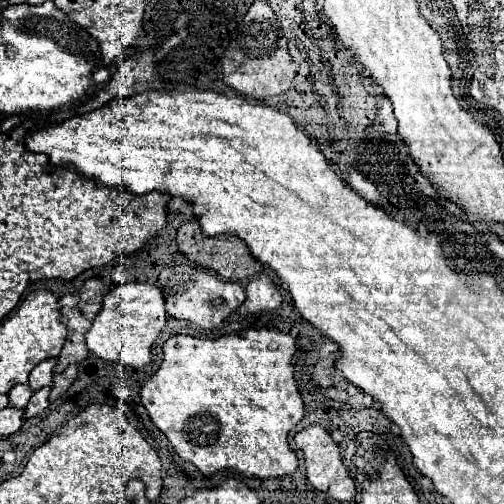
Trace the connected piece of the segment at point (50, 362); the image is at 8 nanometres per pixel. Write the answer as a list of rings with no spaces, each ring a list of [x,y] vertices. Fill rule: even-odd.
[[[47,359],[47,361],[41,361],[37,367],[33,367],[33,371],[29,375],[31,391],[39,391],[41,387],[49,387],[51,385],[55,363],[57,363],[57,359]]]

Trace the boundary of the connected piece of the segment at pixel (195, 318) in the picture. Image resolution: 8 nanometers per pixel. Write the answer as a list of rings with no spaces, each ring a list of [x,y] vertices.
[[[175,265],[165,267],[157,277],[157,287],[165,297],[167,313],[175,319],[187,319],[201,329],[217,327],[227,315],[231,315],[245,301],[245,287],[241,283],[221,281],[209,269],[191,267],[191,265]]]

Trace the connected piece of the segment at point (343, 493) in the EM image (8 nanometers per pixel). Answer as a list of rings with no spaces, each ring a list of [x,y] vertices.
[[[313,425],[313,427],[305,429],[305,431],[299,431],[295,435],[295,447],[299,447],[303,451],[303,455],[305,455],[307,481],[315,489],[319,489],[323,493],[329,493],[337,501],[351,501],[355,497],[355,485],[353,485],[353,479],[347,473],[347,467],[341,461],[339,447],[335,445],[335,441],[331,439],[331,435],[325,429],[321,429],[319,425]]]

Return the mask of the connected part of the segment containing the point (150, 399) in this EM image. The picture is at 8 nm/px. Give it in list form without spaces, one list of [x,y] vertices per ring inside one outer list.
[[[266,327],[217,339],[173,335],[163,345],[163,361],[157,373],[141,387],[141,403],[151,421],[171,441],[175,453],[193,463],[205,477],[223,469],[235,469],[243,477],[257,479],[283,477],[297,469],[297,457],[289,449],[287,435],[303,417],[303,399],[293,377],[297,352],[291,335]]]

